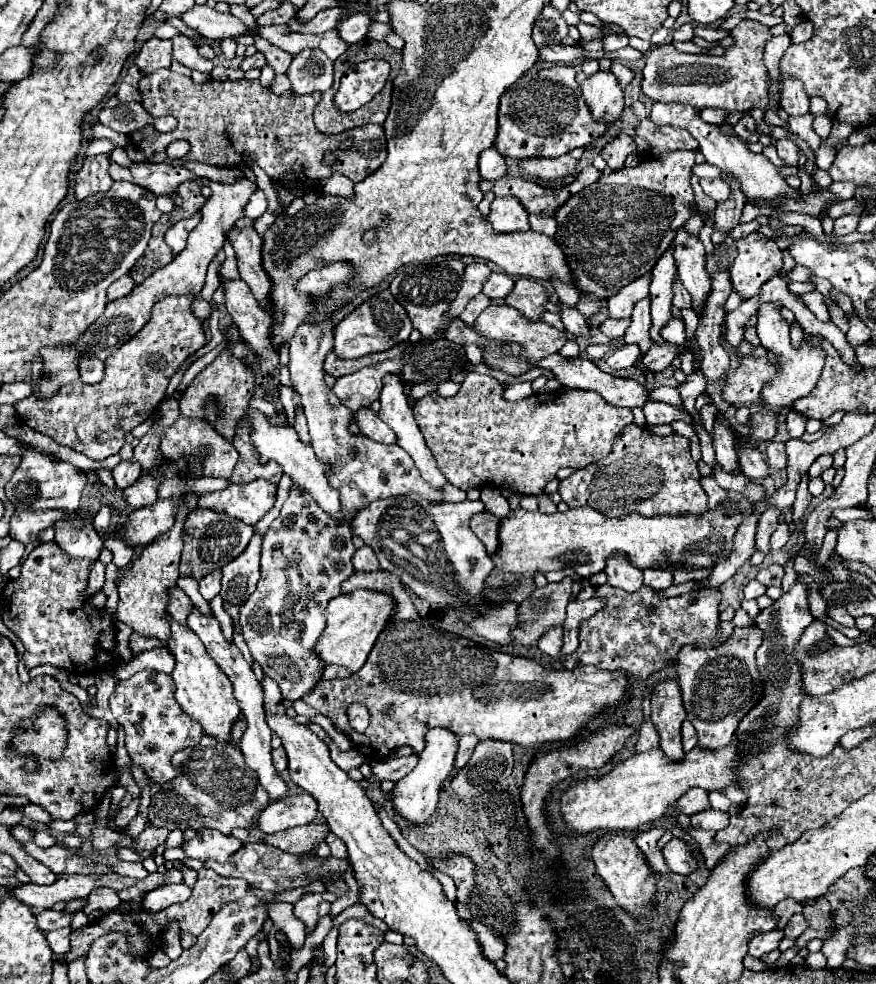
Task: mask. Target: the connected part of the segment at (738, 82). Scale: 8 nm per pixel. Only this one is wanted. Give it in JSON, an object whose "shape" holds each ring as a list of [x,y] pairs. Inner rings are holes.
{"shape":[[[742,20],[730,30],[734,44],[726,48],[724,56],[684,54],[672,44],[662,44],[650,50],[644,66],[642,92],[654,102],[680,102],[698,110],[720,108],[726,112],[750,112],[754,108],[766,110],[770,102],[770,78],[764,66],[764,46],[772,38],[768,26],[756,20]]]}

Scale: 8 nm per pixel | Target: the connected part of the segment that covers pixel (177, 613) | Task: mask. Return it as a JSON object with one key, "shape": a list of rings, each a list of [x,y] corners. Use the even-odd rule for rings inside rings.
{"shape":[[[180,588],[170,590],[170,606],[168,606],[168,612],[170,612],[170,616],[178,624],[186,626],[186,618],[192,612],[192,602],[190,602],[190,598]]]}

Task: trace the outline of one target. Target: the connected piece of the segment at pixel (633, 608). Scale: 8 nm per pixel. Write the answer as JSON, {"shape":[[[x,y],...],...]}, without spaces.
{"shape":[[[602,584],[596,586],[594,596],[604,602],[604,608],[580,622],[580,646],[572,656],[562,660],[568,670],[592,664],[602,670],[624,670],[636,678],[646,678],[678,660],[680,648],[704,648],[718,636],[718,588],[702,588],[674,598],[660,598],[660,592],[646,584],[638,592],[624,592],[610,584]]]}

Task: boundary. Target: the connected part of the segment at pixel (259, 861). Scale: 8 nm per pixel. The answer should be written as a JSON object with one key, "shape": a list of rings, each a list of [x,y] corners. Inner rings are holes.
{"shape":[[[256,842],[256,844],[244,844],[236,854],[232,854],[232,858],[228,858],[228,862],[218,864],[218,862],[206,862],[208,868],[212,868],[214,872],[218,872],[220,876],[232,876],[232,878],[244,878],[248,884],[268,890],[268,892],[282,892],[282,890],[290,890],[290,888],[302,888],[308,886],[310,882],[322,880],[322,882],[336,882],[340,878],[344,878],[346,870],[350,868],[348,860],[340,860],[340,858],[320,858],[314,852],[308,854],[290,854],[284,850],[278,850],[276,846],[268,846],[264,842]]]}

